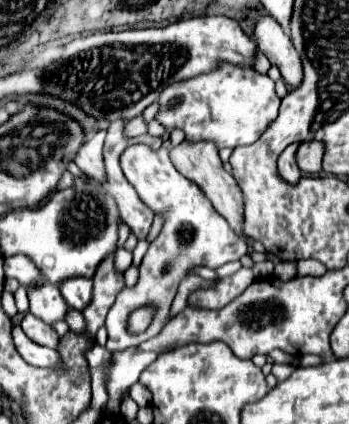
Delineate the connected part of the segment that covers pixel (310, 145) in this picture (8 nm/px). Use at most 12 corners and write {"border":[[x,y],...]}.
{"border":[[301,143],[297,165],[305,173],[319,173],[325,143]]}

